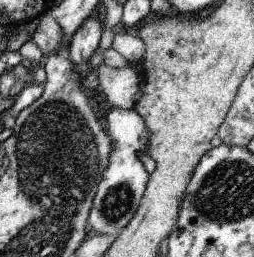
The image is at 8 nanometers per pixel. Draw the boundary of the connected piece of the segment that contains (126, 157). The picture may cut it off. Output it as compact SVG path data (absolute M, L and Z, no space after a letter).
M114 107L103 123L113 141L113 150L109 157L108 169L104 172L98 186L87 227L90 234L118 236L132 221L136 210L139 210L141 199L145 194L149 174L138 158L138 152L147 152L149 133L144 120L135 109Z

